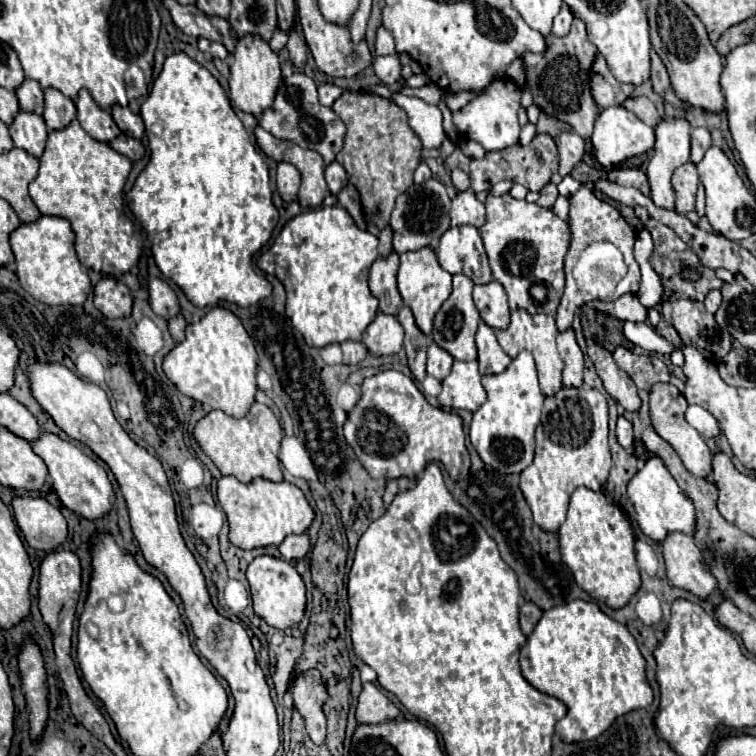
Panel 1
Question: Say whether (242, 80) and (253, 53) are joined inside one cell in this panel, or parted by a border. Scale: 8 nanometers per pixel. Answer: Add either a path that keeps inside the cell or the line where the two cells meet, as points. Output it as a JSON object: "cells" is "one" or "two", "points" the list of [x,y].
{"cells":"one","points":[[250,67]]}

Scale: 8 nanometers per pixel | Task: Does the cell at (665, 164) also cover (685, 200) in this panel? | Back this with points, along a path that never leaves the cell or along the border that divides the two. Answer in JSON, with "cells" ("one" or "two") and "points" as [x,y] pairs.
{"cells":"two","points":[[674,209],[675,195],[671,186],[673,172],[679,166],[690,161]]}

